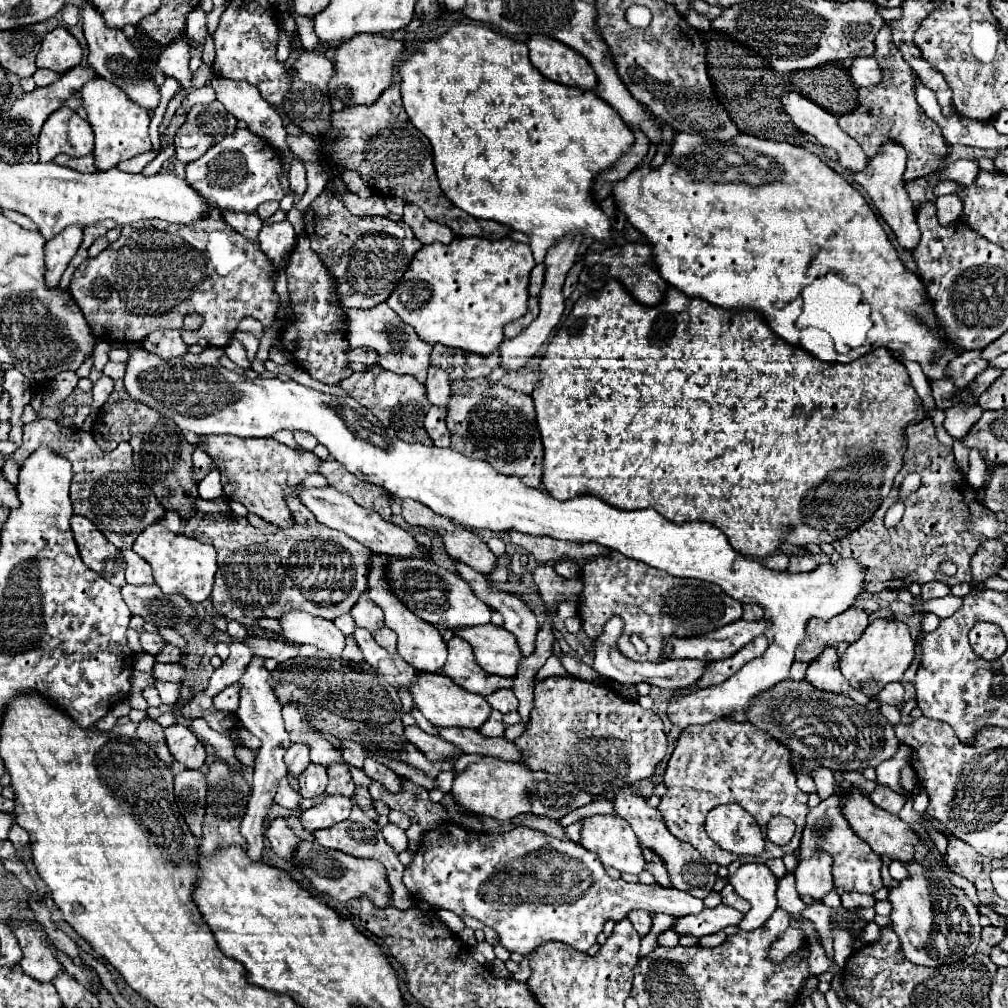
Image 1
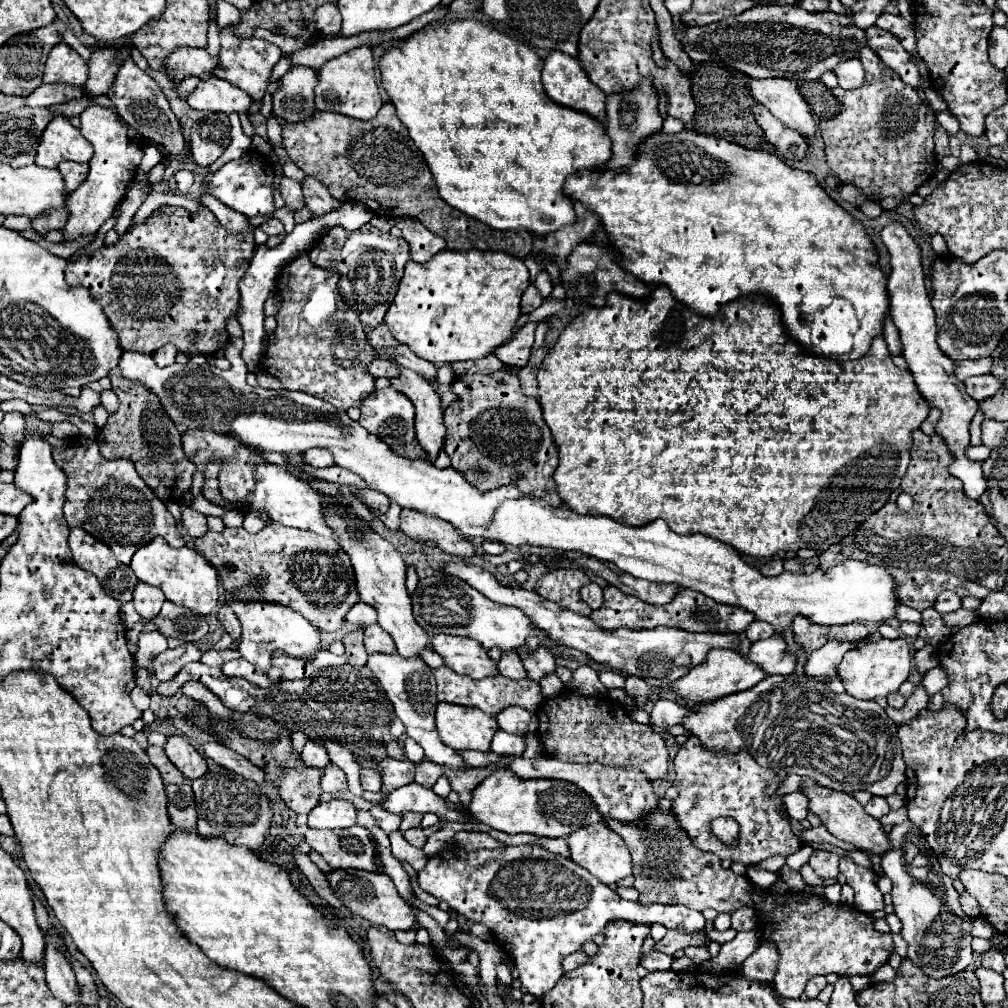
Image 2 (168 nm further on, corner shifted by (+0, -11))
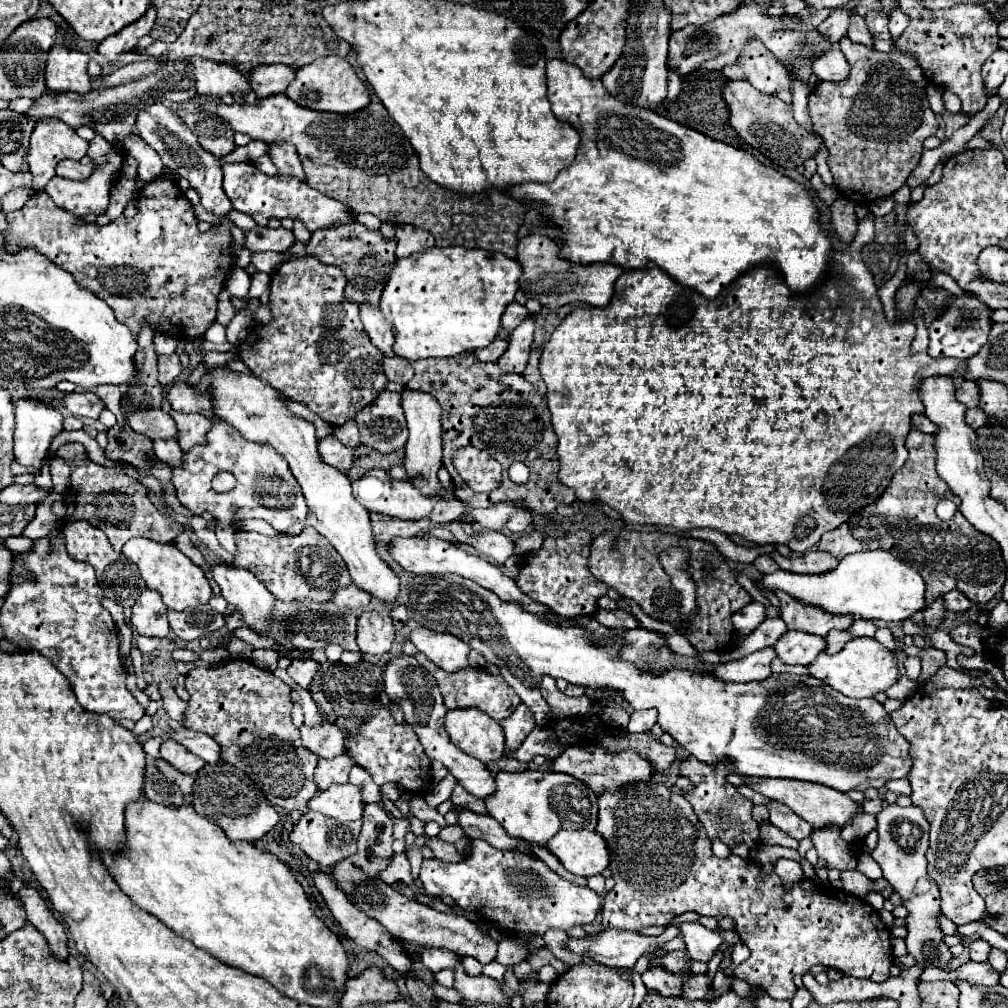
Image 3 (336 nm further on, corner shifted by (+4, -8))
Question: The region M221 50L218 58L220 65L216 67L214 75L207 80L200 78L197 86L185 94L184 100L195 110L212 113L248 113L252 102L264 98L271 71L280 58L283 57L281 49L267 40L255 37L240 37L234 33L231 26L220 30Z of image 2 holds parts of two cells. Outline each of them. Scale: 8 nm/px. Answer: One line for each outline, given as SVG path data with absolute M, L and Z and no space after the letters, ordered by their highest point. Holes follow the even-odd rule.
M231 26L223 28L220 32L221 50L218 55L220 65L216 67L214 75L223 78L227 83L234 84L235 87L241 88L251 96L253 101L261 101L266 94L271 71L283 57L281 49L267 40L240 37L234 33Z
M215 75L207 80L200 78L197 86L186 92L184 100L195 110L225 115L231 112L248 113L253 102L247 92Z

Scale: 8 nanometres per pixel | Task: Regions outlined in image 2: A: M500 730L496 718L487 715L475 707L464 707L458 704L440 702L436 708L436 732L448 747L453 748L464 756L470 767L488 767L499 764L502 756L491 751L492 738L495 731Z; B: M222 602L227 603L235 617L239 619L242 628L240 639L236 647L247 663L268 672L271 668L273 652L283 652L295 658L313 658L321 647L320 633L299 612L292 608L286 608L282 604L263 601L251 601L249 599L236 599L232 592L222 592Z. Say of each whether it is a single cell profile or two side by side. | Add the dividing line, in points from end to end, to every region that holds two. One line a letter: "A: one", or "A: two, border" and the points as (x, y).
A: two, border (459, 751), (475, 750), (490, 751)
B: one

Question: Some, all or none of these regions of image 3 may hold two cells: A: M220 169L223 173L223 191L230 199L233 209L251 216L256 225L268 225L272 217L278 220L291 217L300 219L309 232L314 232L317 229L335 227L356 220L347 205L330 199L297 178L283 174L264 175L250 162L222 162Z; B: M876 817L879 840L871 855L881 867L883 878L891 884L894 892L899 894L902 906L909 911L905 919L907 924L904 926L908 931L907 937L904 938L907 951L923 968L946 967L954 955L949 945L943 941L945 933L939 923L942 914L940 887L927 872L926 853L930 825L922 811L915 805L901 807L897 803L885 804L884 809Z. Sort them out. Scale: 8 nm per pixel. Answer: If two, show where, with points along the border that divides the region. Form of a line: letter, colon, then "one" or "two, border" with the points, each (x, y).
A: one
B: one

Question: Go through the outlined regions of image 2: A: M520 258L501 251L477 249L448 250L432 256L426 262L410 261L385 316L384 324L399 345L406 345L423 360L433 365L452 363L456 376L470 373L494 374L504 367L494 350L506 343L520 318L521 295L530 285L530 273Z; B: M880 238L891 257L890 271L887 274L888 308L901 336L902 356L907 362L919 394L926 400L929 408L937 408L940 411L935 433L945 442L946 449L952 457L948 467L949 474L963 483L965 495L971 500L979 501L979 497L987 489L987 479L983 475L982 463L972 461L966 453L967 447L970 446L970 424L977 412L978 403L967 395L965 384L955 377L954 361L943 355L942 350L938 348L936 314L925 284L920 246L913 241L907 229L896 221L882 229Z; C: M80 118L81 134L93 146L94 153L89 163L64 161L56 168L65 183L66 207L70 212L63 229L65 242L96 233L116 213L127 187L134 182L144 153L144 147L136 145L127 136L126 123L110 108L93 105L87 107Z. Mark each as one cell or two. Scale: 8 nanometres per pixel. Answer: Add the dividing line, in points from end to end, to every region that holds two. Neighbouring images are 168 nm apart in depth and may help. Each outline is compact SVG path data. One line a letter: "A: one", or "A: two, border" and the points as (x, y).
A: two, border (493, 353), (491, 352), (475, 360), (451, 362)
B: one
C: two, border (89, 163), (85, 179), (71, 191), (66, 191)

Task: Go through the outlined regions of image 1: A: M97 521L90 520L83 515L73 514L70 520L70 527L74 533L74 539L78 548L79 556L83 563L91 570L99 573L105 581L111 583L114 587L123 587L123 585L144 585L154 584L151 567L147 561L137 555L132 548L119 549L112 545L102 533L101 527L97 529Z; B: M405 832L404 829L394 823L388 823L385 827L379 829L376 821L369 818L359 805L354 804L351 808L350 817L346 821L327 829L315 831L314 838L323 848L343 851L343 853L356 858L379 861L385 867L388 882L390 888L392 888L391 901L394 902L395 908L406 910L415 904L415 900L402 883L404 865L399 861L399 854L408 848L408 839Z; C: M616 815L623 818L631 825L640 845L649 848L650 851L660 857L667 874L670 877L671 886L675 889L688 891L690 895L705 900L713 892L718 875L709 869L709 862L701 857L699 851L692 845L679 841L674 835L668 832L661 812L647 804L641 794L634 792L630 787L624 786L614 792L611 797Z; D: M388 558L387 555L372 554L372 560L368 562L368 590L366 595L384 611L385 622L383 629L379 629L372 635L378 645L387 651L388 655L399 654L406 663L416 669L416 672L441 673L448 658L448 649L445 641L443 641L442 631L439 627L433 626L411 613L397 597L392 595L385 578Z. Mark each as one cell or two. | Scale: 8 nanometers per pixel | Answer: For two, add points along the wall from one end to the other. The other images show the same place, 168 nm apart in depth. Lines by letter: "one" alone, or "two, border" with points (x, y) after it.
A: two, border (120, 549), (125, 564), (124, 577), (126, 583)
B: two, border (381, 829), (382, 836), (399, 853)
C: one
D: two, border (385, 626), (390, 628), (395, 634), (397, 640), (396, 651), (398, 653)

